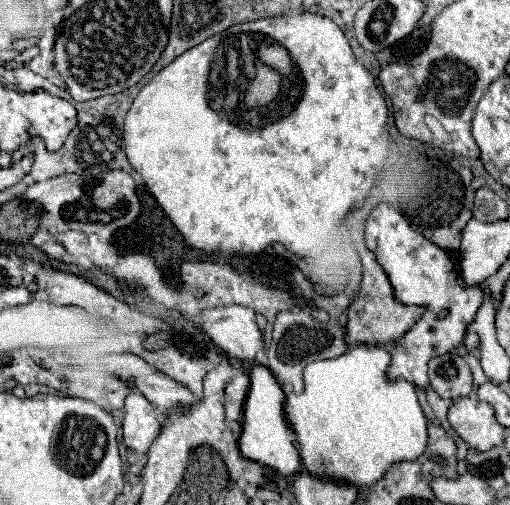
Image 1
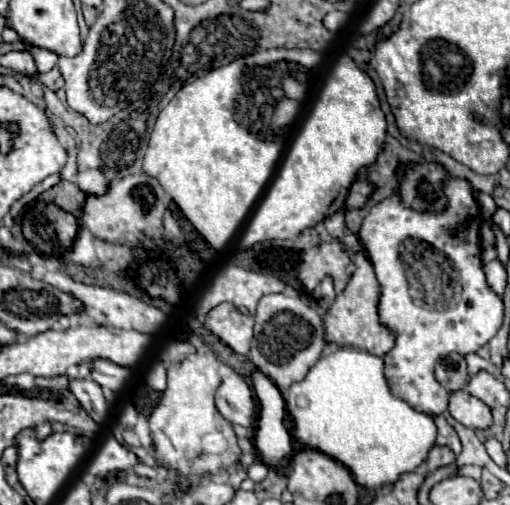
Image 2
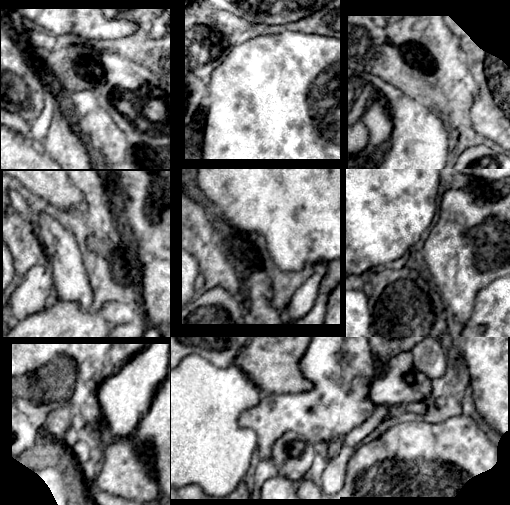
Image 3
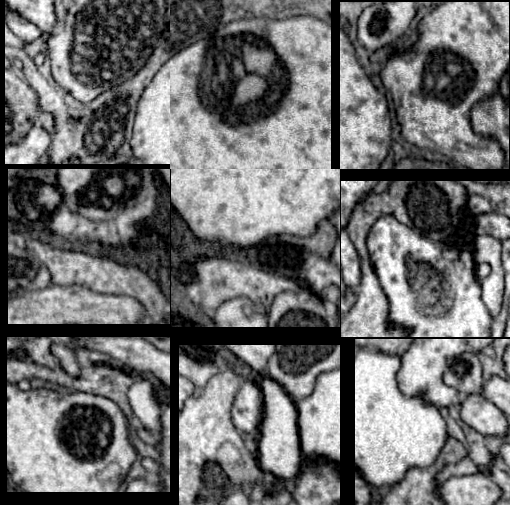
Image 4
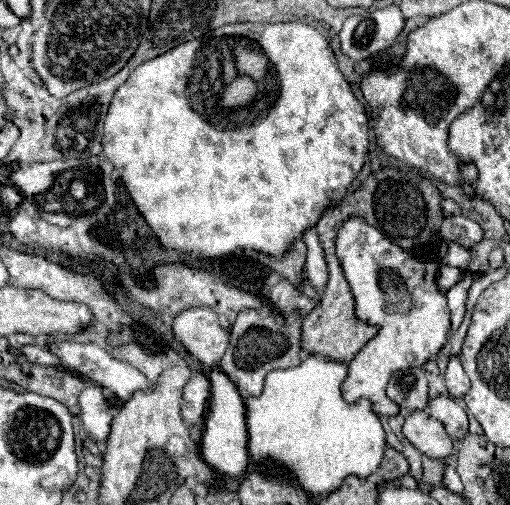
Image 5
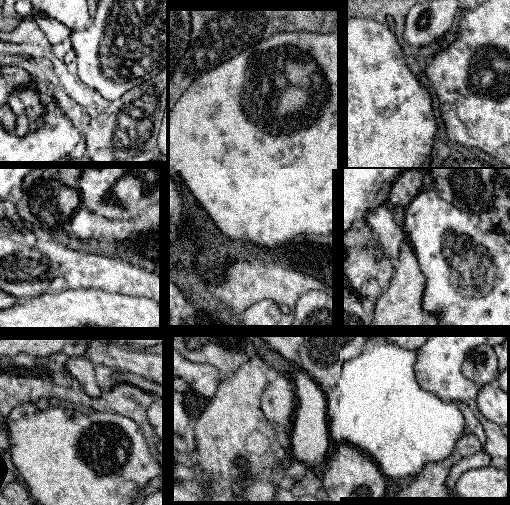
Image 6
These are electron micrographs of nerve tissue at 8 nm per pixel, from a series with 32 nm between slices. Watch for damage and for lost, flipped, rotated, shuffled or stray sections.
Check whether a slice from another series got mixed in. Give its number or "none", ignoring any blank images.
none

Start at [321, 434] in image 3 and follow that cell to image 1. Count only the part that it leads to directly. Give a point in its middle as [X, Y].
[421, 274]

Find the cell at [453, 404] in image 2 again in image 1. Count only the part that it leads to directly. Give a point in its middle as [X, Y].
[475, 421]

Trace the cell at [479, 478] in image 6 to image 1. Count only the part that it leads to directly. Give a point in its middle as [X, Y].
[470, 490]

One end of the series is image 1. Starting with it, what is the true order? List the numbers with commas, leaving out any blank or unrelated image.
1, 3, 5, 4, 6, 2

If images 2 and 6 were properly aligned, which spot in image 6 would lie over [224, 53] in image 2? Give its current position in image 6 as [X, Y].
[234, 45]

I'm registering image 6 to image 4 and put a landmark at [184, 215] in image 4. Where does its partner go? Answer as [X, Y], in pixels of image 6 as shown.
[210, 214]

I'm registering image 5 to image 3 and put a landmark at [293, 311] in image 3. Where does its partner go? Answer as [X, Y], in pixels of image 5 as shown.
[316, 288]

